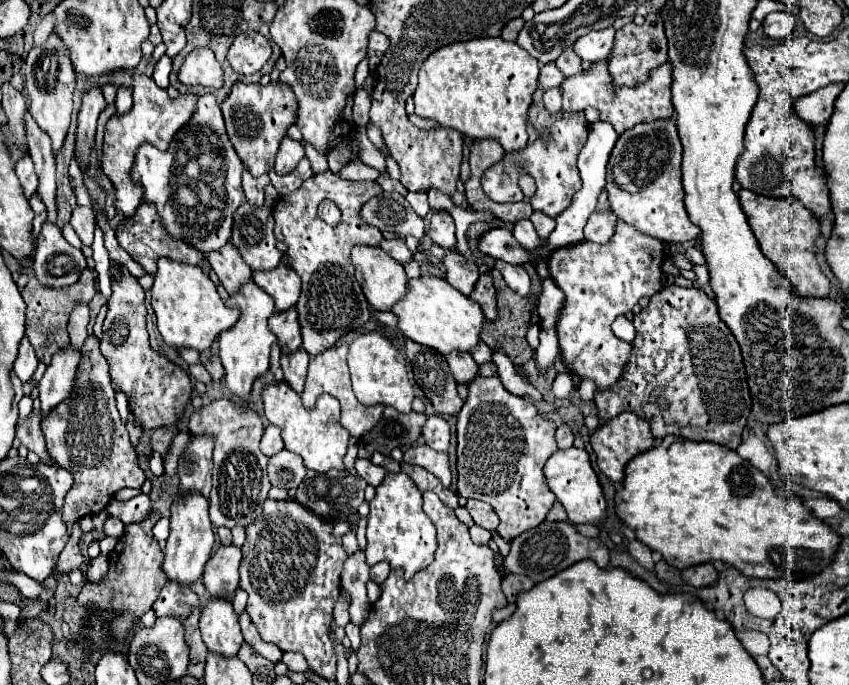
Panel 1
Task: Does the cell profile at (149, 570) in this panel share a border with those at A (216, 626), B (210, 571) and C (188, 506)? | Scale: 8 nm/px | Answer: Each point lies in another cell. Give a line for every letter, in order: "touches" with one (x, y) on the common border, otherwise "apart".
A: apart
B: apart
C: touches (162, 568)

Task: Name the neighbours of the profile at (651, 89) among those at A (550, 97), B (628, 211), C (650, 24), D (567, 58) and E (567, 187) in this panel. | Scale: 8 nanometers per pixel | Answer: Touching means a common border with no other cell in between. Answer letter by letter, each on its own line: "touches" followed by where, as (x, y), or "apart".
A: touches (561, 97)
B: touches (645, 122)
C: touches (638, 82)
D: touches (574, 75)
E: touches (571, 112)

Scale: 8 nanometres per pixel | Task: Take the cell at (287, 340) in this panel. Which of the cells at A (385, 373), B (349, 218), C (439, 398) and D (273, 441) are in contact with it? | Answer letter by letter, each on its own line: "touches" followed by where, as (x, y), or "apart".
A: apart
B: touches (300, 326)
C: apart
D: apart

